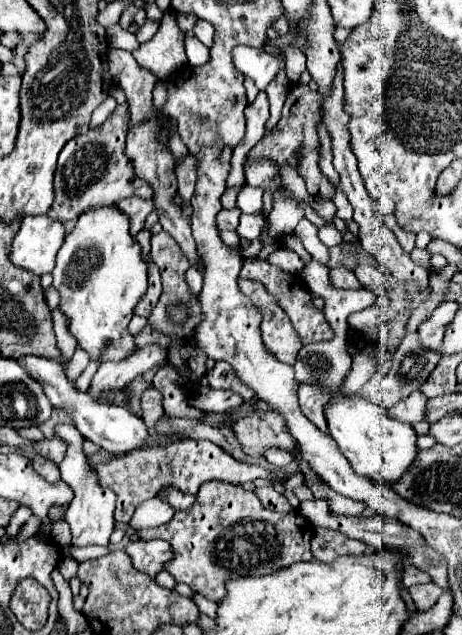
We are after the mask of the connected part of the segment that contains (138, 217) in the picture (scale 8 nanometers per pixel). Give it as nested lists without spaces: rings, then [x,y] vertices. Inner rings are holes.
[[[131,196],[131,198],[123,198],[115,204],[123,214],[129,216],[131,220],[131,236],[135,236],[141,228],[143,228],[143,222],[147,218],[149,212],[153,212],[153,204],[151,200],[143,200],[139,196]]]

